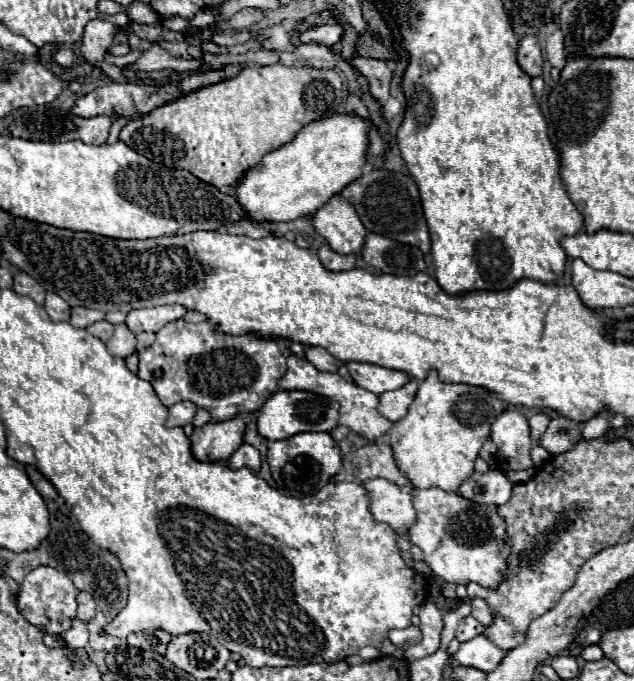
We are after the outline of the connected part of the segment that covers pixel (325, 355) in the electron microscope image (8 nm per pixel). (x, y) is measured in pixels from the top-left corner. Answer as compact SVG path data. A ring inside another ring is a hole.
M306 347L306 359L318 369L318 371L336 371L340 361L332 357L326 349L322 347Z

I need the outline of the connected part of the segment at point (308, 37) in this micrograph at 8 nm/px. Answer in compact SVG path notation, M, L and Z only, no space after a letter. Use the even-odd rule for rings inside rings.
M316 25L306 31L292 31L292 35L300 43L320 43L320 45L332 47L342 37L342 27L340 25Z

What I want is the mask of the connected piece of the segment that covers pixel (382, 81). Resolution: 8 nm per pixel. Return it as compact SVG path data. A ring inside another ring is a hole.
M352 57L350 65L356 67L370 85L370 93L372 97L384 107L388 101L388 87L390 87L390 79L392 79L392 71L386 67L384 61L378 59L366 59L366 57Z

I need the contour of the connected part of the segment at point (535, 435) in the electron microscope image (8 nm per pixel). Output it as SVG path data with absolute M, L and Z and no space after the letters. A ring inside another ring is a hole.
M536 413L530 417L530 435L534 441L538 441L544 435L548 423L550 423L550 417L544 413Z

